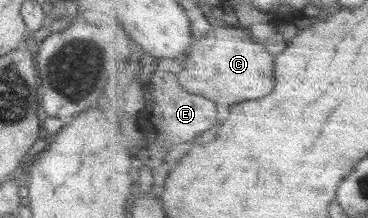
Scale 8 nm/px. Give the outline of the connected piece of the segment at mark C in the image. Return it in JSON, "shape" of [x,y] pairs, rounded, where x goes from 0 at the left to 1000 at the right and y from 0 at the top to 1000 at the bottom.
{"shape":[[[611,119],[524,202],[503,284],[505,321],[489,339],[489,358],[495,394],[505,394],[505,413],[527,413],[527,431],[549,431],[587,468],[614,459],[620,477],[647,477],[701,459],[745,422],[750,275],[717,193],[701,193],[674,128]]]}

